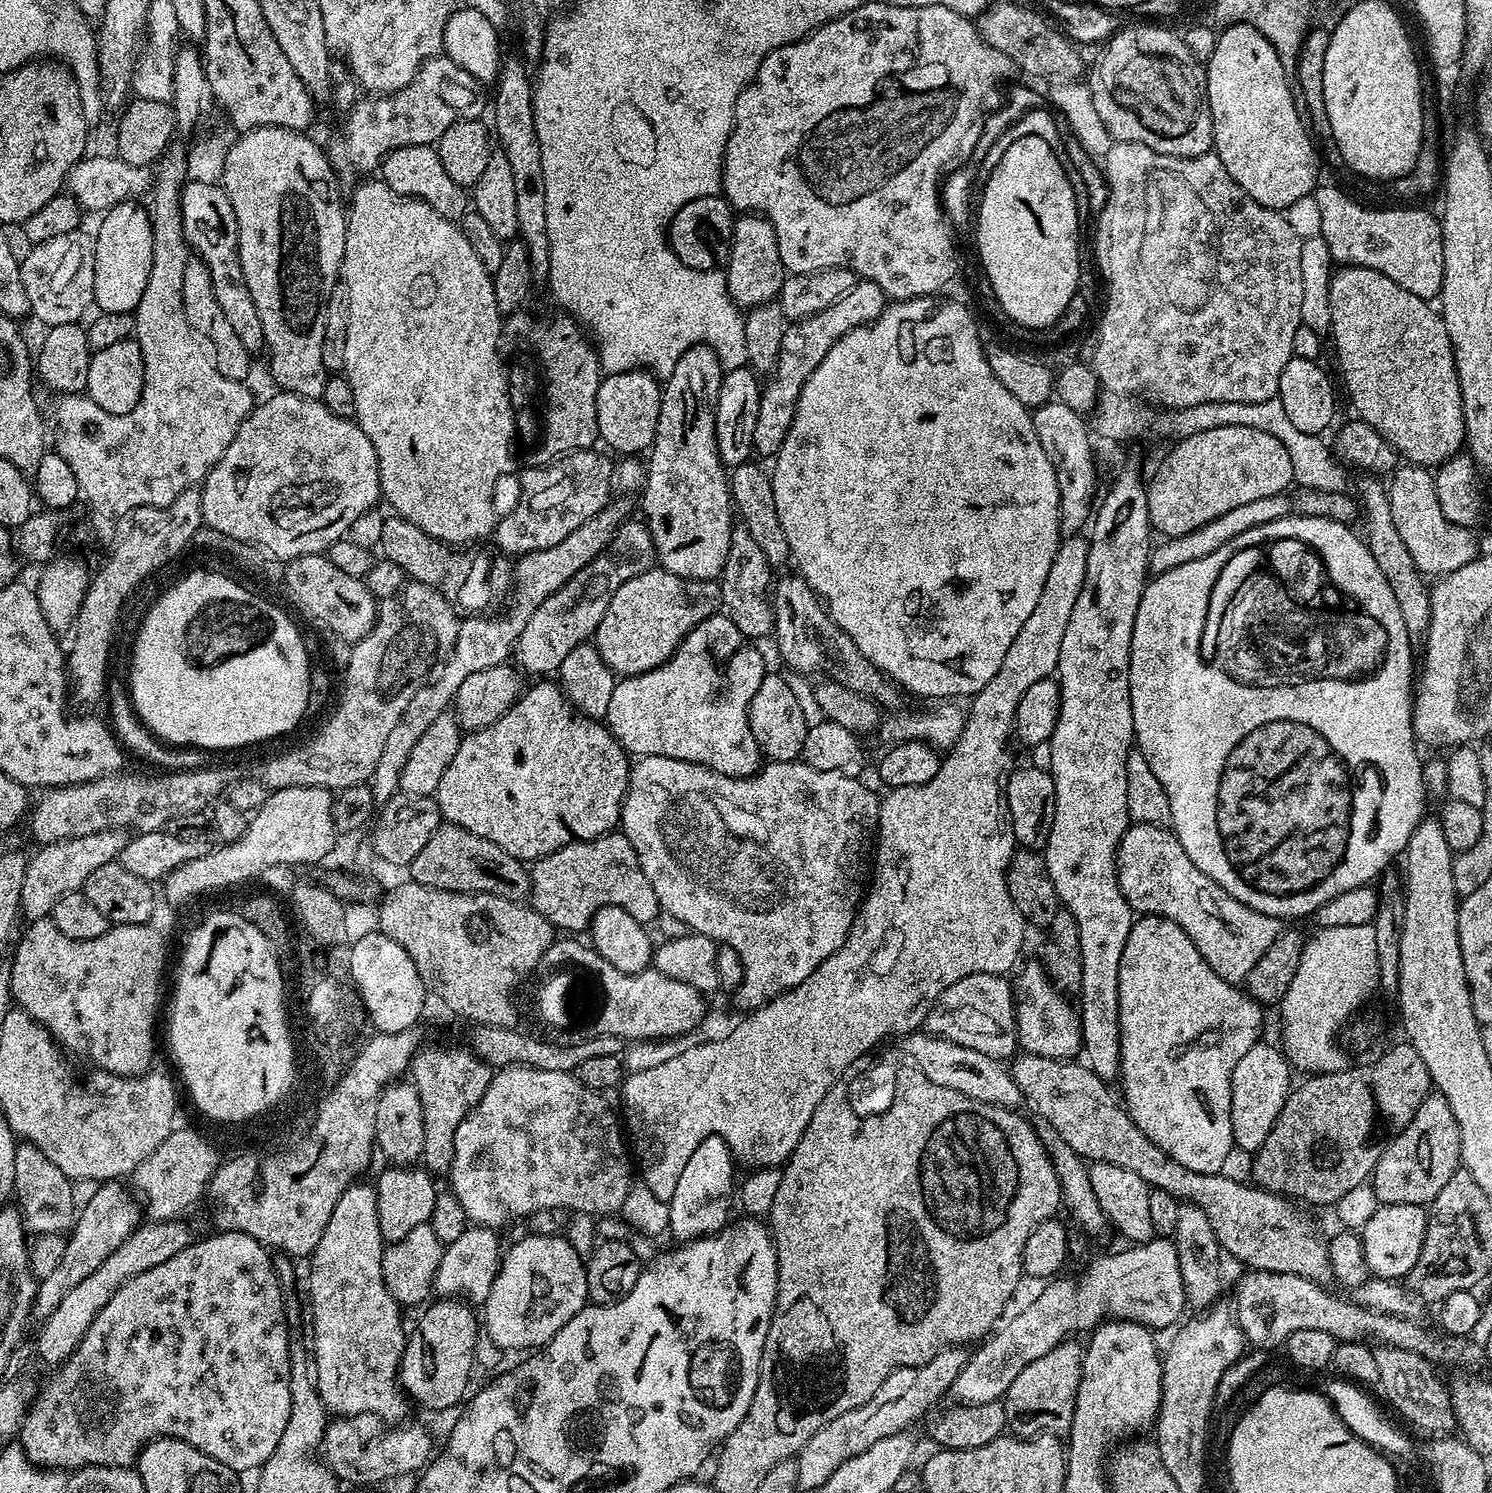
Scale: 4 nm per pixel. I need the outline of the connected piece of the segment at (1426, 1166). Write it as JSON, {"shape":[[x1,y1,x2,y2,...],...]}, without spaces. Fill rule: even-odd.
{"shape":[[1433,1091,1418,1106,1414,1118,1388,1143,1382,1158,1372,1171,1370,1185,1380,1204,1431,1205,1432,1200,1450,1182,1450,1174,1461,1167,1460,1131,1450,1110,1450,1102,1440,1091]]}

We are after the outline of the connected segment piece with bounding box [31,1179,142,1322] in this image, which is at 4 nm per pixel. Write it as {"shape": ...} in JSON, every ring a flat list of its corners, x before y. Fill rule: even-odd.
{"shape":[[119,1179,106,1180,101,1183,94,1198,86,1202,84,1208,79,1209,78,1215,70,1229,67,1237,68,1245,62,1254,62,1258,54,1266,54,1270,44,1280,40,1280,36,1297,32,1303,31,1319,36,1322,43,1322,50,1318,62,1298,70,1293,70,1290,82,1282,82,1278,90,1278,126,1238,130,1238,132,1231,140,1227,142,1223,142,1208,137,1197,127,1187,123,1188]]}

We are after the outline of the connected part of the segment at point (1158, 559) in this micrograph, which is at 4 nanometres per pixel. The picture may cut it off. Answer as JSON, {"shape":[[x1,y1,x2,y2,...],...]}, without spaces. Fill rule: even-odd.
{"shape":[[1288,494,1258,498,1254,502,1246,502,1246,506,1234,506,1234,510,1226,510,1226,514,1222,514,1217,520,1211,520,1209,524,1190,534,1161,539,1153,547,1148,557,1149,569,1153,573,1159,574,1166,570,1174,570,1174,566,1183,566,1186,562,1194,562,1194,558,1203,558,1204,555,1211,554,1213,550,1218,550,1218,546,1226,546,1226,542,1230,542,1230,538,1238,538,1238,534,1243,534,1245,530,1254,530,1258,526,1275,524,1292,511,1292,500]]}

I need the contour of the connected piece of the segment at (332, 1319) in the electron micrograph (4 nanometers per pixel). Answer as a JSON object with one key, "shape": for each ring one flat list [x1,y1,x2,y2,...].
{"shape":[[353,1182,338,1198,338,1206,334,1206,334,1214,330,1214,330,1222,326,1222,326,1230,322,1230,322,1238,318,1246,312,1251,308,1268,308,1300,312,1303,312,1344,310,1343,310,1356,314,1361,314,1375,316,1377,316,1389,322,1398,324,1407,329,1413,335,1414,340,1418,364,1418,367,1412,377,1412,384,1420,388,1422,400,1422,408,1412,410,1401,400,1386,400,1359,404,1353,406,1343,406,1328,404,1332,404,1320,400,1317,402,1306,392,1297,390,1290,384,1281,382,1274,382,1258,386,1241,382,1238,382,1230,378,1226,378,1206,376,1205,376,1189,371,1183,360,1184,364,1182]]}

